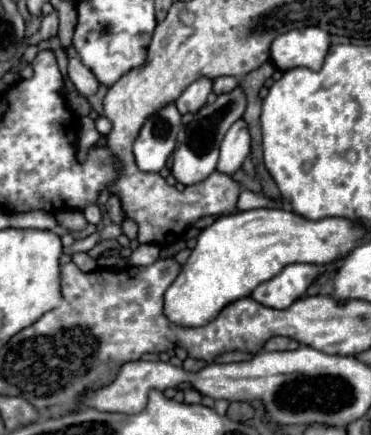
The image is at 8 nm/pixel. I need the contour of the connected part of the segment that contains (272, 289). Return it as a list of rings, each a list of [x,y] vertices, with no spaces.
[[[305,263],[287,265],[273,279],[257,285],[251,297],[261,305],[273,309],[287,309],[293,301],[297,301],[307,291],[307,287],[313,283],[319,271],[321,269],[317,265],[305,265]]]

